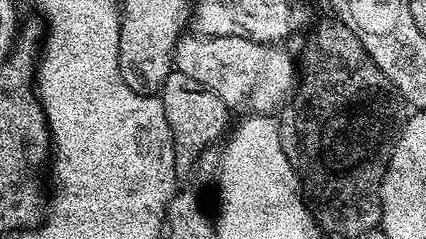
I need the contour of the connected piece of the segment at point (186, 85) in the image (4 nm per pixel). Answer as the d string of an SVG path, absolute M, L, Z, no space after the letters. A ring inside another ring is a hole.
M172 72L163 81L161 101L165 108L165 120L169 120L169 132L175 149L176 171L183 172L196 165L199 153L208 146L218 143L224 137L223 128L227 124L229 108L209 88L201 88L197 80L178 72ZM223 134L223 135L222 135Z

